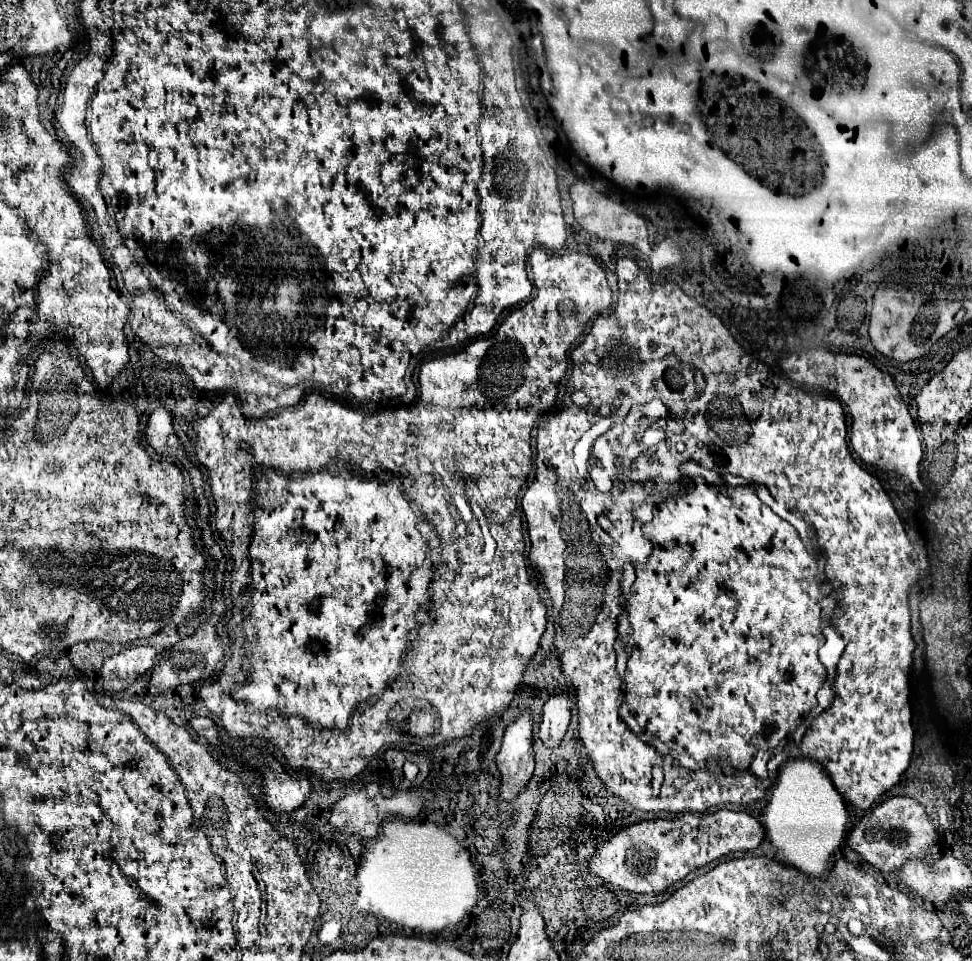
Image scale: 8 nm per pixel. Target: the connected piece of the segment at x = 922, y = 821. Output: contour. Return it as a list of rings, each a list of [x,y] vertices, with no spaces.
[[[893,796],[869,810],[861,822],[849,832],[847,844],[861,854],[881,874],[901,868],[907,860],[919,860],[929,854],[929,848],[937,842],[939,832],[929,820],[927,810],[913,798]]]

